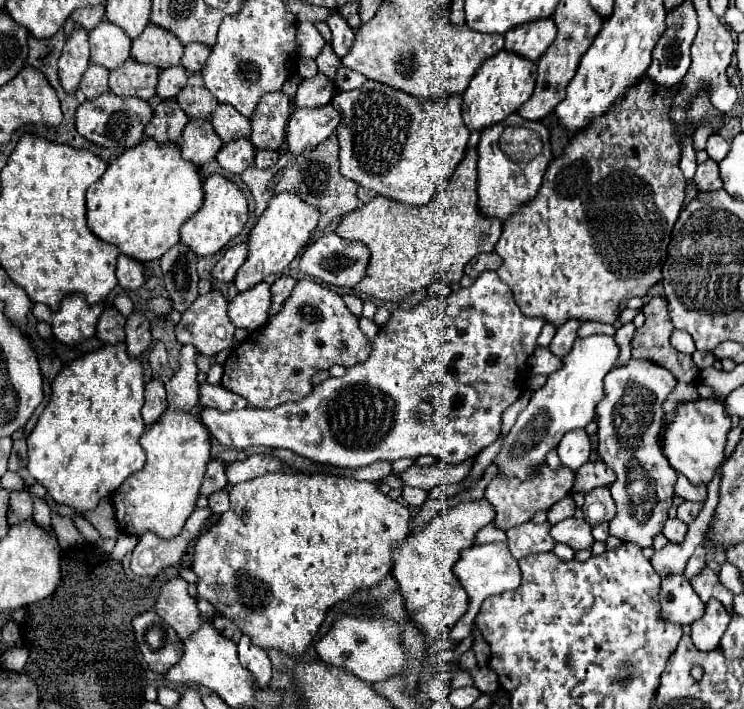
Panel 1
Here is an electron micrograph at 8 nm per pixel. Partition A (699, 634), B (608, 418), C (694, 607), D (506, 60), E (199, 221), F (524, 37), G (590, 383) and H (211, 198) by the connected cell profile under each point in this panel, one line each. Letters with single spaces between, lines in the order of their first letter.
A
B
C
D
E H
F
G

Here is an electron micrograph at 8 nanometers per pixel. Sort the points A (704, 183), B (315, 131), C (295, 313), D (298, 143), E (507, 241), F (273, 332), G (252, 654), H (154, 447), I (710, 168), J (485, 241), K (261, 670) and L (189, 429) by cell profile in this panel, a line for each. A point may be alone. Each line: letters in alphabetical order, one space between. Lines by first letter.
A I
B D
C F
E
G K
H L
J

